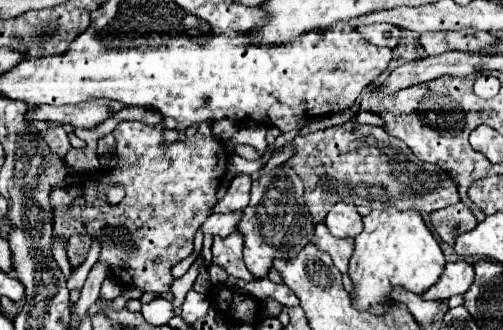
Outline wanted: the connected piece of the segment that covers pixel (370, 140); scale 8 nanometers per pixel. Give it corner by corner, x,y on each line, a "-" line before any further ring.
350,121
340,127
298,135
294,145
296,155
286,161
286,167
294,169
302,179
304,199
314,223
324,221
328,209
340,201
368,205
370,209
394,205
398,211
414,209
420,213
432,213
460,201
458,189
444,169
418,161
404,141
388,135
382,127

